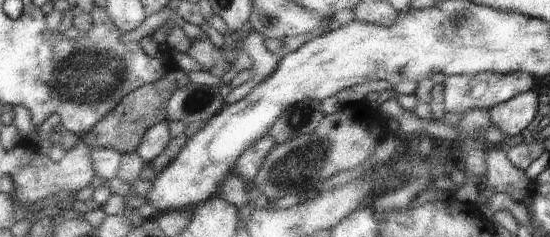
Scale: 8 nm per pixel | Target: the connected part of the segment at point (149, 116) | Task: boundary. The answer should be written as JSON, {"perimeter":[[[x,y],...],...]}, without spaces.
{"perimeter":[[[173,70],[164,73],[162,78],[123,96],[106,116],[103,116],[89,131],[81,136],[80,140],[89,144],[92,149],[96,147],[114,149],[121,155],[134,153],[135,148],[143,142],[145,132],[156,123],[167,120],[165,106],[170,95],[173,96],[175,90],[186,86],[190,82],[184,71]]]}

